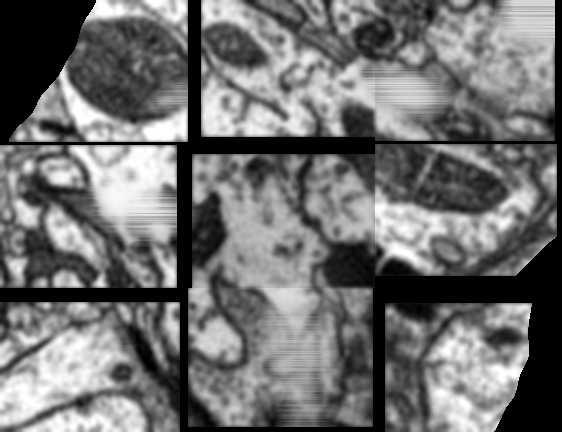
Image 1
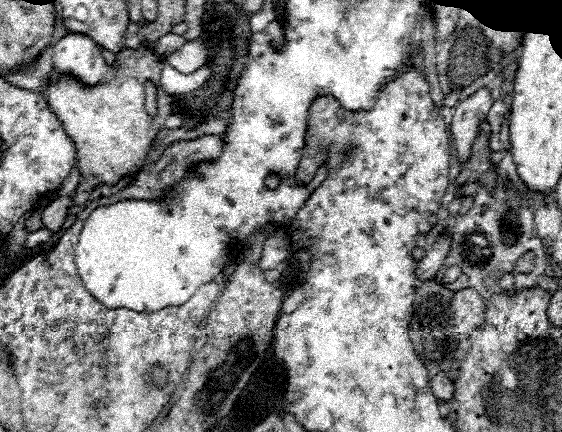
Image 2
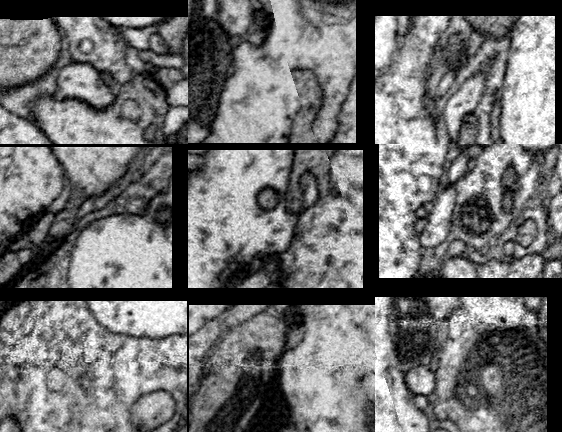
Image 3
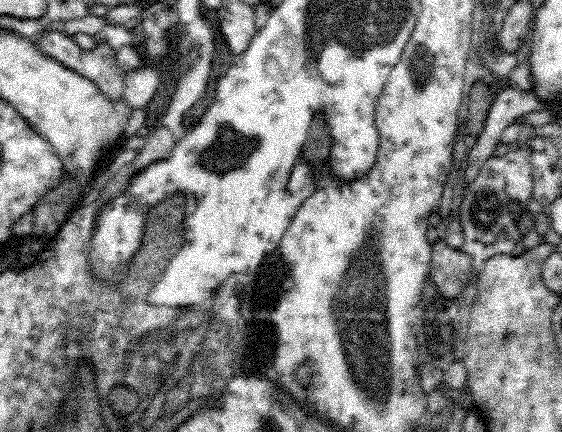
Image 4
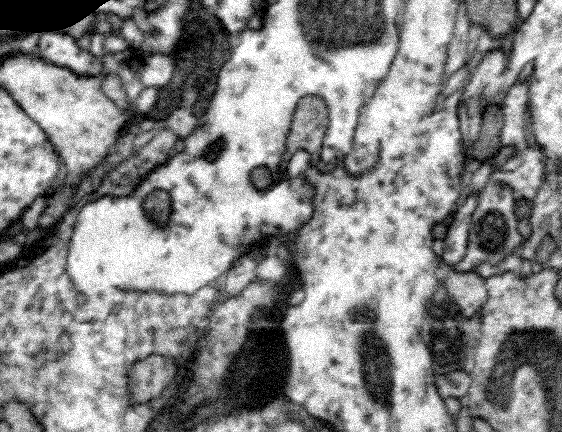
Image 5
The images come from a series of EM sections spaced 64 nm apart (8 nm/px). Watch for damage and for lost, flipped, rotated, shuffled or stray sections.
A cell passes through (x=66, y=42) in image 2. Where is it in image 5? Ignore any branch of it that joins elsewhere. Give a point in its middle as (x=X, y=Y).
(x=58, y=49)

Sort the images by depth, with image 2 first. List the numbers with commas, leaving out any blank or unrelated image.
2, 3, 5, 4, 1

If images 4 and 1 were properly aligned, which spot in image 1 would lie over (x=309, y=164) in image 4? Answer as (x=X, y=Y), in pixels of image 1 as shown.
(x=273, y=182)

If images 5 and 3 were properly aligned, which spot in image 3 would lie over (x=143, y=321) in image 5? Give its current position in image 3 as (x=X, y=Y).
(x=135, y=358)

